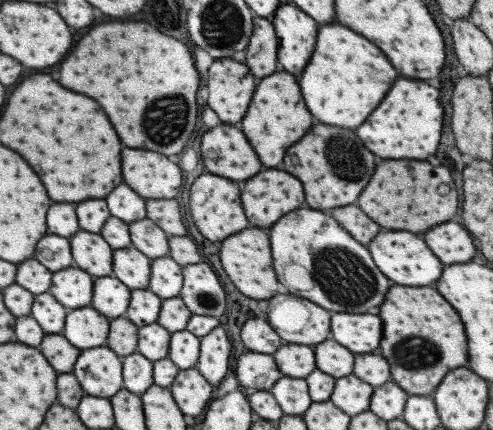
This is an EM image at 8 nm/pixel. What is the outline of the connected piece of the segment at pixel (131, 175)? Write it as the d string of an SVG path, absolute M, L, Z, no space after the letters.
M121 149L121 177L143 199L171 199L181 187L179 167L153 151Z

